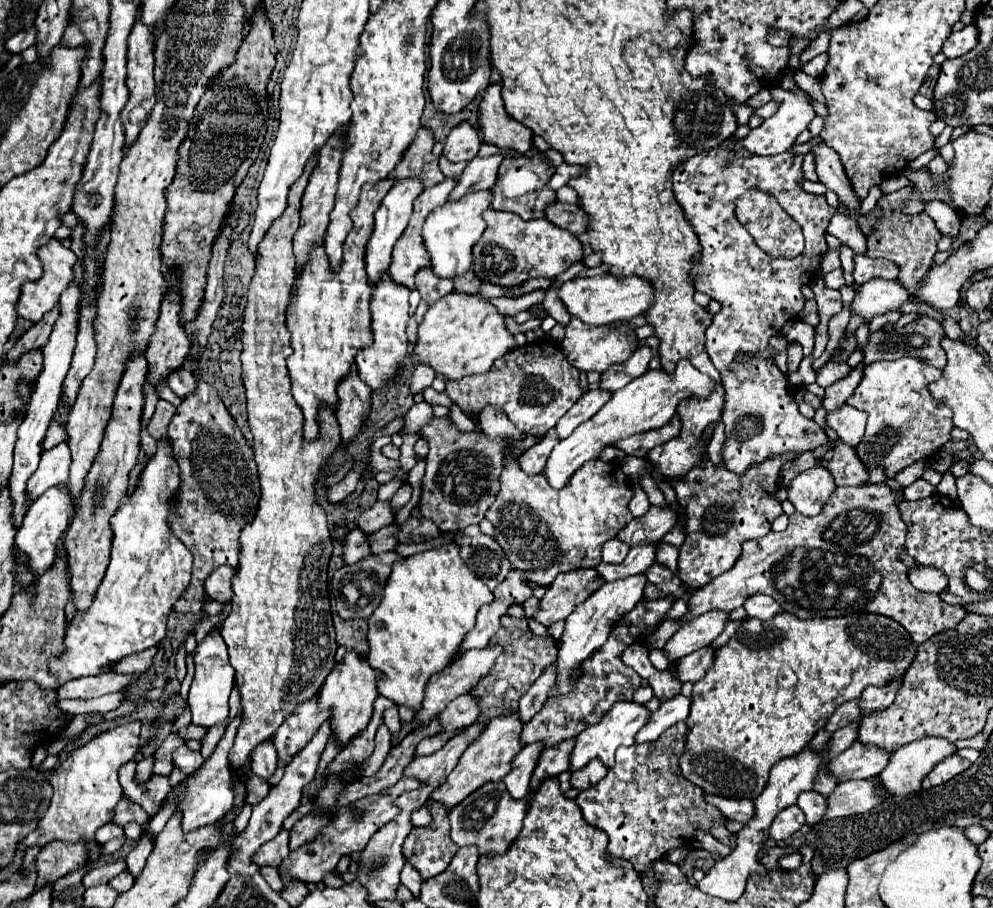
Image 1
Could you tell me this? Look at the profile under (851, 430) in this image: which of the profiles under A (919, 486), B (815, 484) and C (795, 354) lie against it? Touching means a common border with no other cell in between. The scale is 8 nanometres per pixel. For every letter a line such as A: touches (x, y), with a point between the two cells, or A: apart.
A: apart
B: apart
C: apart

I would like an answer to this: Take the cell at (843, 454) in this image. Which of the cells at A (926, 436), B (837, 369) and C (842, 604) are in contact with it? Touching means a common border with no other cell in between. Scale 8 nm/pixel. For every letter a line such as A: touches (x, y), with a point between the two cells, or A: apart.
A: touches (862, 460)
B: apart
C: touches (852, 486)

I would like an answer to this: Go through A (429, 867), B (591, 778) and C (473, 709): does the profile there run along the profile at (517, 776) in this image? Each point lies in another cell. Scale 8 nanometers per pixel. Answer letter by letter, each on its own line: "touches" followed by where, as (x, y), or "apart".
A: apart
B: apart
C: apart

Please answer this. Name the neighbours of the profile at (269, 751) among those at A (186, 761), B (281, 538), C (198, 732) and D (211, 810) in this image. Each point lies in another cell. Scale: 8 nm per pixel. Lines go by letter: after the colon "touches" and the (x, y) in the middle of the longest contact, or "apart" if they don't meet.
A: apart
B: touches (259, 744)
C: apart
D: touches (251, 764)

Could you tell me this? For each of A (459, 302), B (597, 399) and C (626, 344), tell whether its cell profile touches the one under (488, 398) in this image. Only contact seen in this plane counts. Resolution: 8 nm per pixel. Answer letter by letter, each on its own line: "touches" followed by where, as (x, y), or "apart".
A: touches (484, 371)
B: touches (567, 410)
C: touches (567, 358)

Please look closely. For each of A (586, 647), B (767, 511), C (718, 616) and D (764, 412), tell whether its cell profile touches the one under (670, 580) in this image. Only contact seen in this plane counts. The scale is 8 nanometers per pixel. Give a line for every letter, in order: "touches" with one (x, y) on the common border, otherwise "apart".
A: touches (645, 584)
B: touches (681, 580)
C: apart
D: apart

